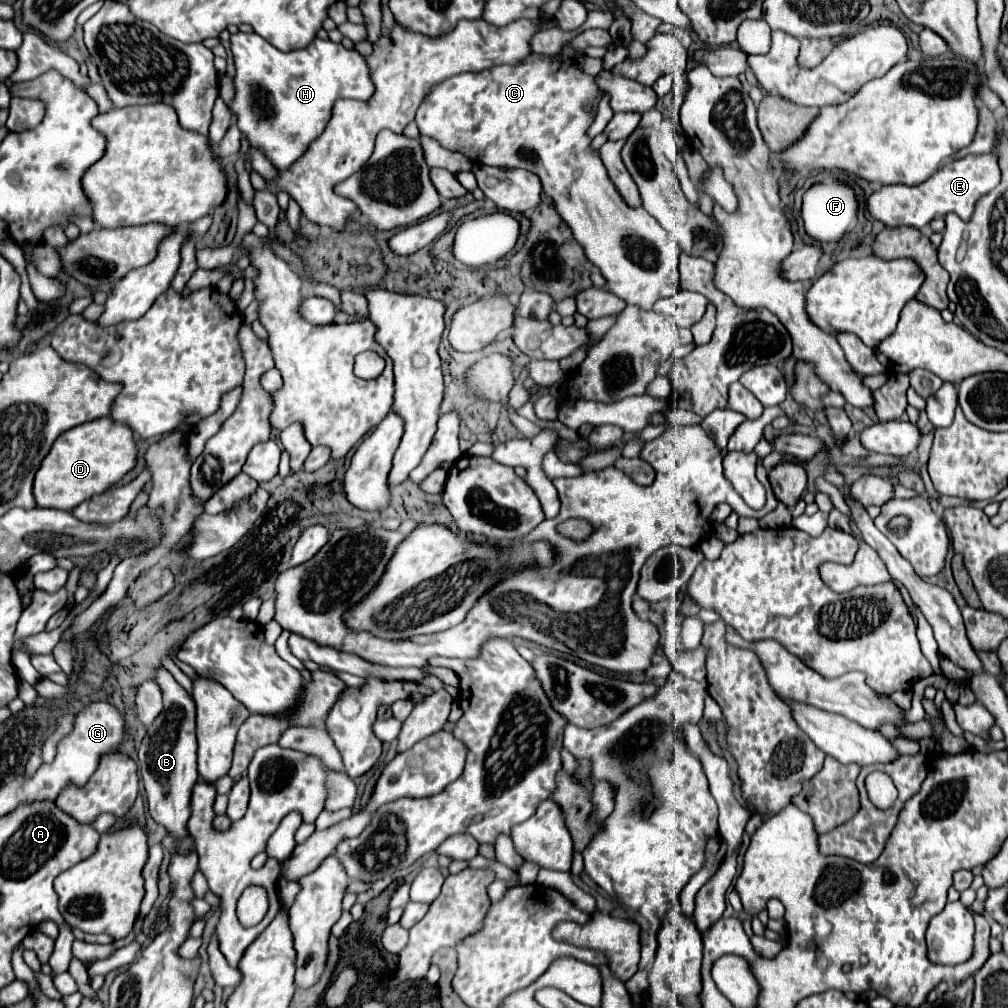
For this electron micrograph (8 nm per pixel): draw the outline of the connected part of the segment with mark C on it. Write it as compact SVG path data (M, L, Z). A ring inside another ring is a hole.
M531 52L523 62L515 64L515 66L507 66L507 64L501 64L501 66L495 66L495 68L489 68L489 70L483 70L483 72L465 72L465 74L459 74L459 76L453 76L453 78L447 78L445 82L441 84L435 84L429 94L425 94L419 110L417 110L417 126L419 126L419 132L423 136L429 136L433 140L437 140L443 148L447 150L453 150L453 152L461 152L465 154L471 162L475 164L487 164L487 166L499 166L499 168L525 168L533 174L537 174L541 178L541 184L543 184L543 192L545 196L553 202L553 206L557 208L559 216L569 224L575 240L585 248L585 254L587 258L591 258L591 262L603 272L605 280L607 280L607 290L613 292L615 296L623 298L627 304L635 304L643 310L649 310L655 300L659 298L665 298L665 296L673 296L677 290L679 290L679 254L681 254L681 248L677 242L669 240L665 228L643 208L633 208L633 206L627 206L627 202L623 202L623 196L615 190L615 184L611 182L611 178L607 176L607 170L599 158L599 152L593 150L591 146L591 136L587 134L589 126L593 124L595 120L595 114L589 110L589 108L595 108L601 100L601 94L603 90L597 86L595 82L595 76L589 76L585 74L579 64L575 60L567 60L563 58L561 54L553 54L553 56L545 56L545 54L535 54Z

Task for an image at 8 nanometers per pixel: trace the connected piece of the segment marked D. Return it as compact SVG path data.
M109 416L79 424L63 432L55 440L51 452L41 462L41 468L37 470L33 484L37 506L73 510L83 500L95 494L103 494L127 472L131 472L135 464L137 464L137 444L127 426L111 422Z

